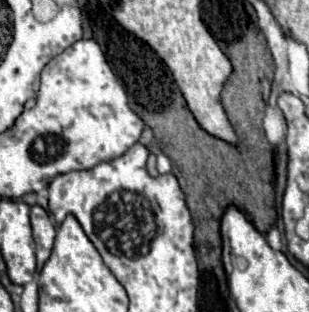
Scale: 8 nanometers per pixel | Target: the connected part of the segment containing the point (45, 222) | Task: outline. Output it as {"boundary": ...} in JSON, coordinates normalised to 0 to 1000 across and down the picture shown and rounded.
{"boundary":[[[129,657],[97,663],[97,708],[110,740],[110,779],[117,779],[117,830],[123,830],[123,869],[136,862],[136,843],[155,830],[168,779],[175,779],[175,721],[155,696],[155,683]]]}

